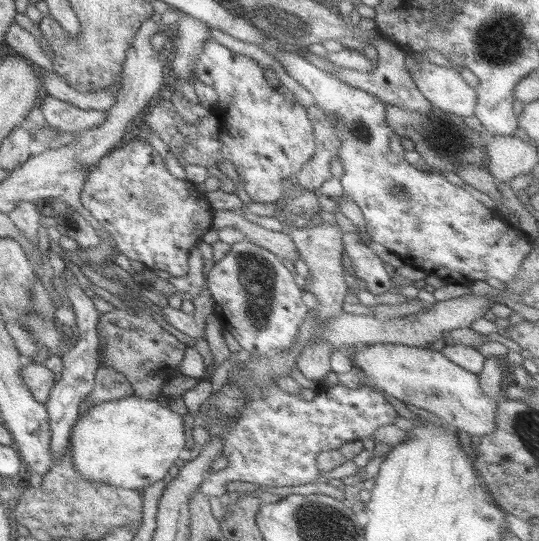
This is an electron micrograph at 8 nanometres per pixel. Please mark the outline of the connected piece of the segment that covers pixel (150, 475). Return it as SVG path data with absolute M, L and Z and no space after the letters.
M132 394L131 396L119 398L118 400L110 400L93 405L88 411L84 411L78 416L77 421L71 427L68 443L71 445L70 457L73 468L79 473L80 479L86 480L88 483L106 483L112 487L128 489L130 491L139 492L140 489L149 487L152 483L167 479L169 468L178 461L178 453L184 445L184 422L181 415L174 413L167 404L160 404L156 400L142 399Z

